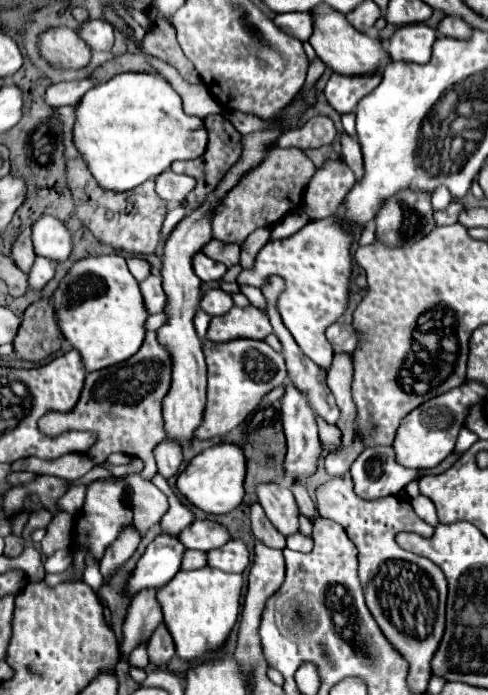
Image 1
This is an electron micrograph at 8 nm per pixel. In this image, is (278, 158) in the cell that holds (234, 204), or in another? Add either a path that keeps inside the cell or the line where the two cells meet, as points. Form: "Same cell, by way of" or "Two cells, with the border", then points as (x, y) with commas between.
Same cell, by way of (252, 179)

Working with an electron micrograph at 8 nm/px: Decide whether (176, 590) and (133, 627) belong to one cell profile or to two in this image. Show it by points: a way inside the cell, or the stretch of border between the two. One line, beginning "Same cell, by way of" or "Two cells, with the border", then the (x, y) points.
Two cells, with the border (158, 589), (157, 599), (160, 603), (160, 606), (162, 607), (163, 623)

